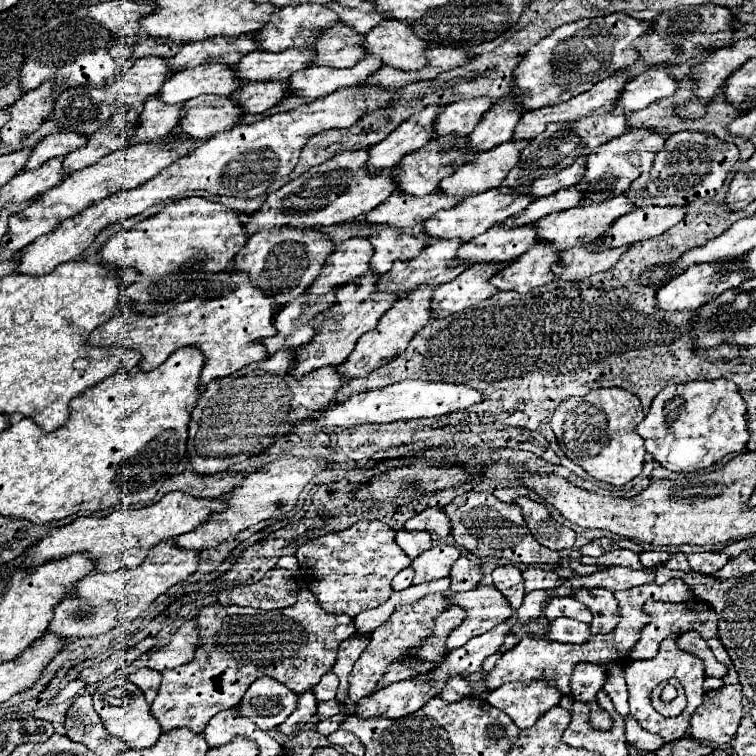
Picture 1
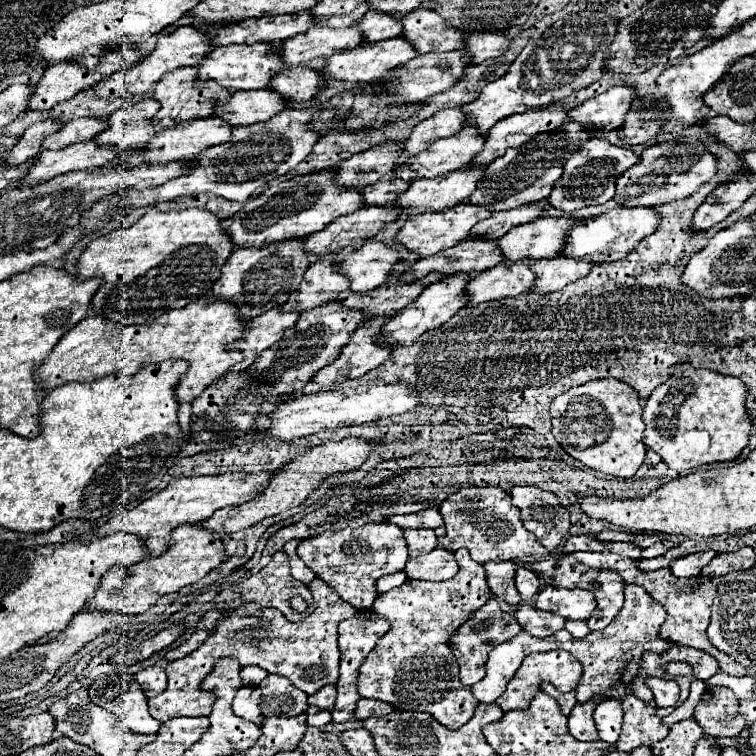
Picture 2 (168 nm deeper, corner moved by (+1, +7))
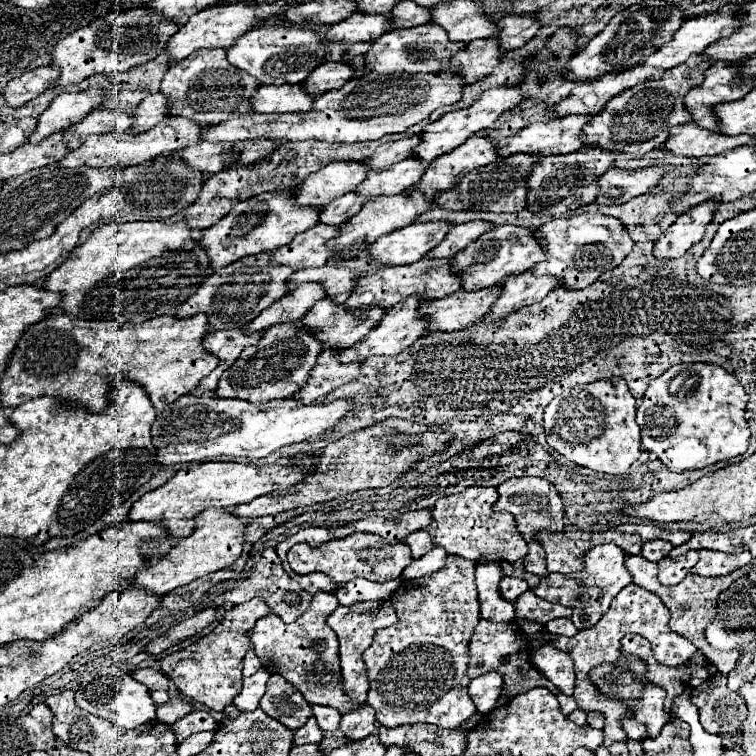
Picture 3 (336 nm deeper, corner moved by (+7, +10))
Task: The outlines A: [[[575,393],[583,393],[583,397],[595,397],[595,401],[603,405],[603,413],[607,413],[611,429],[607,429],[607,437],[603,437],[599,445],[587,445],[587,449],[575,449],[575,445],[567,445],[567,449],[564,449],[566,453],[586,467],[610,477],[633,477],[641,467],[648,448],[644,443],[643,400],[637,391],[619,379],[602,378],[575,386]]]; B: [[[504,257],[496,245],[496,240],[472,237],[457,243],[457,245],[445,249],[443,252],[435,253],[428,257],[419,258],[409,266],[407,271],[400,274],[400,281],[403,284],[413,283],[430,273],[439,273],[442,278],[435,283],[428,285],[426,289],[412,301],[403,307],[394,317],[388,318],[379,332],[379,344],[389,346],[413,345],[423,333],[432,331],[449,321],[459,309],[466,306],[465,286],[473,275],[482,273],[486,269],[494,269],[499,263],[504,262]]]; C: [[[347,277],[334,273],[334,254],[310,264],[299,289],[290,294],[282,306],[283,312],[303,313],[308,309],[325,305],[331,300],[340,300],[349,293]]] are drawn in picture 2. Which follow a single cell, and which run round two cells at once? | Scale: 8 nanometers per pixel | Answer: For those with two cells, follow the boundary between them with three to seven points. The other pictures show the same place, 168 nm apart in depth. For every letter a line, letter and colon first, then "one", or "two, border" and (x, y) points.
A: one
B: two, border (472, 275), (470, 273), (458, 272), (442, 277)
C: one

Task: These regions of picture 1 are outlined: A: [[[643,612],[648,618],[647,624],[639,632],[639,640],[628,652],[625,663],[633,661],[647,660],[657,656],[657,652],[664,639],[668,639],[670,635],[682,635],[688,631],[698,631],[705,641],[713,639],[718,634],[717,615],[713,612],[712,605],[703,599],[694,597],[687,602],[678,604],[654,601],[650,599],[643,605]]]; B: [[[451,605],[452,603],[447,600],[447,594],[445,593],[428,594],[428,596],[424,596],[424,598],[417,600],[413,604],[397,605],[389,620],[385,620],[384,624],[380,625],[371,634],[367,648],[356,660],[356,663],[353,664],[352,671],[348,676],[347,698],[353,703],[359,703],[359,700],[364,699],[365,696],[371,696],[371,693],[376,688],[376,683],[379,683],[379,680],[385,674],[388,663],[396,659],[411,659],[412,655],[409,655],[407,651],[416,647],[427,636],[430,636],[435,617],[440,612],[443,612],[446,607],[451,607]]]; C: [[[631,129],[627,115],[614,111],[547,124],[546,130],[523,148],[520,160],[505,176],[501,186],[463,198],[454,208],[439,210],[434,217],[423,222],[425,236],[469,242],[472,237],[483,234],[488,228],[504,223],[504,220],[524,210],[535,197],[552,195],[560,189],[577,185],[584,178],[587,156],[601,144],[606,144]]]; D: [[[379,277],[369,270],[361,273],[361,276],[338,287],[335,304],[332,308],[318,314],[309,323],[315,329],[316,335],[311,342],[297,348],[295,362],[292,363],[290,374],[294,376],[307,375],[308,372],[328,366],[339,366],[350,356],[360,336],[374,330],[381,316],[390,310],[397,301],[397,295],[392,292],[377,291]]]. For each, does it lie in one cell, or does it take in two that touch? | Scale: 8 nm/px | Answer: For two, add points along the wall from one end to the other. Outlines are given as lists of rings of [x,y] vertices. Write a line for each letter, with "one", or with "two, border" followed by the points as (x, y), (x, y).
A: one
B: one
C: two, border (501, 186), (500, 188), (505, 192), (531, 194), (534, 197)
D: one

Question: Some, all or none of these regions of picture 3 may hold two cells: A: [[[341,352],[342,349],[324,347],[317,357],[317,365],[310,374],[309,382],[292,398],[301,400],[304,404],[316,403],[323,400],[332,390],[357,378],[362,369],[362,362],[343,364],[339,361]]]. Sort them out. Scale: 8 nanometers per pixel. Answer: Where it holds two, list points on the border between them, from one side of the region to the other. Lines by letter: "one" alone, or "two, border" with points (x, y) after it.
A: one

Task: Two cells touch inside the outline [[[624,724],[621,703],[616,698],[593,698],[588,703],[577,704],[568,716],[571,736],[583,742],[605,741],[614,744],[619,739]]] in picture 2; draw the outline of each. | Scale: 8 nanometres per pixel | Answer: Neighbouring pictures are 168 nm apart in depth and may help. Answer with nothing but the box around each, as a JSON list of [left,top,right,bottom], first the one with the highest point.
[[568,698,601,742],[593,698,624,744]]

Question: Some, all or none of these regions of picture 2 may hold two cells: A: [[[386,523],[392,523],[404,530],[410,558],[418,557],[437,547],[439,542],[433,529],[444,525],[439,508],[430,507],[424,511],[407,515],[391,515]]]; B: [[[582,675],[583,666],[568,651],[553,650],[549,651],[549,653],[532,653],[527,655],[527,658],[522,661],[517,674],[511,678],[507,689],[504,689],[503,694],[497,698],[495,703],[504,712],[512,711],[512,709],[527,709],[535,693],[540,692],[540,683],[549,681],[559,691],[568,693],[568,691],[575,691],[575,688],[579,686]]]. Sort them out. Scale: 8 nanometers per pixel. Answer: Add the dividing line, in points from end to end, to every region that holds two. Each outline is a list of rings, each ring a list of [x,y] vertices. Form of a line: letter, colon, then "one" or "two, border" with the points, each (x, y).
A: two, border (404, 530), (409, 527), (430, 528), (432, 530)
B: one

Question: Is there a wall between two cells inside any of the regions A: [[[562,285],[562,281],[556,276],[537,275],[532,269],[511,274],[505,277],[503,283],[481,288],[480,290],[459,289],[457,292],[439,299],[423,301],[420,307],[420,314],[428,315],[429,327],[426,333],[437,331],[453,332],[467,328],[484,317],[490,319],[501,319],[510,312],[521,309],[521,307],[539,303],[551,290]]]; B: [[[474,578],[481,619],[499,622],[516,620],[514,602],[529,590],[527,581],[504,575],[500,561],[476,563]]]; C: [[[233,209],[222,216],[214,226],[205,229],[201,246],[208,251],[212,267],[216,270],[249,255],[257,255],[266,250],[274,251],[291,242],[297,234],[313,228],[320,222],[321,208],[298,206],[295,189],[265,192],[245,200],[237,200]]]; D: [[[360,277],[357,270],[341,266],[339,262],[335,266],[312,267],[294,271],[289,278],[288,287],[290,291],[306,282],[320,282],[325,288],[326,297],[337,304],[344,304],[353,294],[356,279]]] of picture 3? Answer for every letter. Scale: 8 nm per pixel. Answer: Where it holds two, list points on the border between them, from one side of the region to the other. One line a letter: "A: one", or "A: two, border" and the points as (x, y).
A: two, border (502, 283), (500, 294), (487, 312), (487, 316)
B: two, border (504, 575), (500, 579), (498, 590), (513, 603)
C: one
D: one

